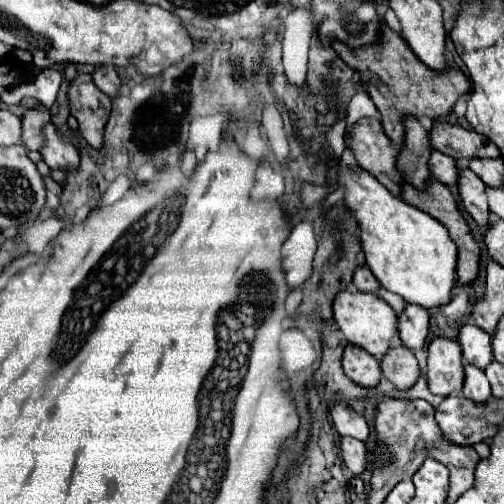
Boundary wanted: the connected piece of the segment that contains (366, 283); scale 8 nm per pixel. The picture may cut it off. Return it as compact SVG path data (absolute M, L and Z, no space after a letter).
M356 267L354 277L352 277L352 285L358 291L368 291L368 293L376 293L376 289L380 287L378 285L378 279L370 273L368 267Z

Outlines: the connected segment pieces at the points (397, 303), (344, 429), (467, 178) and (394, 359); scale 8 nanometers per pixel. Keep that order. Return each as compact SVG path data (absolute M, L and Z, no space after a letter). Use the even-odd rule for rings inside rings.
M383 287L378 290L377 294L390 304L397 314L401 313L402 309L404 309L404 300L399 295L390 292Z
M337 402L330 407L330 415L332 415L332 421L334 421L334 427L340 435L350 435L354 439L360 439L364 441L370 433L366 421L362 415L358 415L352 407L348 405L342 405Z
M460 167L458 193L460 193L464 209L472 215L472 219L478 225L488 225L488 221L490 221L490 211L488 211L484 189L486 189L486 185L482 183L482 179L476 173L472 173L468 167Z
M392 347L380 361L382 365L382 373L384 377L394 383L400 391L408 389L414 385L414 381L418 379L420 371L418 371L418 361L414 357L414 353L408 347Z

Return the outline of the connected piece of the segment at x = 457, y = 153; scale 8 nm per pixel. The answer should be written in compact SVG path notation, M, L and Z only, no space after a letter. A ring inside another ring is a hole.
M434 121L428 131L430 145L444 155L450 155L456 161L470 161L474 157L500 157L500 151L490 139L478 135L476 131L462 129L460 125L450 125L442 121Z

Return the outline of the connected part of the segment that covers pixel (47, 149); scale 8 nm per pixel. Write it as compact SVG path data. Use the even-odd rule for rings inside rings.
M52 123L46 125L44 135L46 135L46 143L40 151L44 157L44 163L50 169L62 169L64 173L68 173L70 169L78 169L80 165L78 149L64 135L60 135Z

